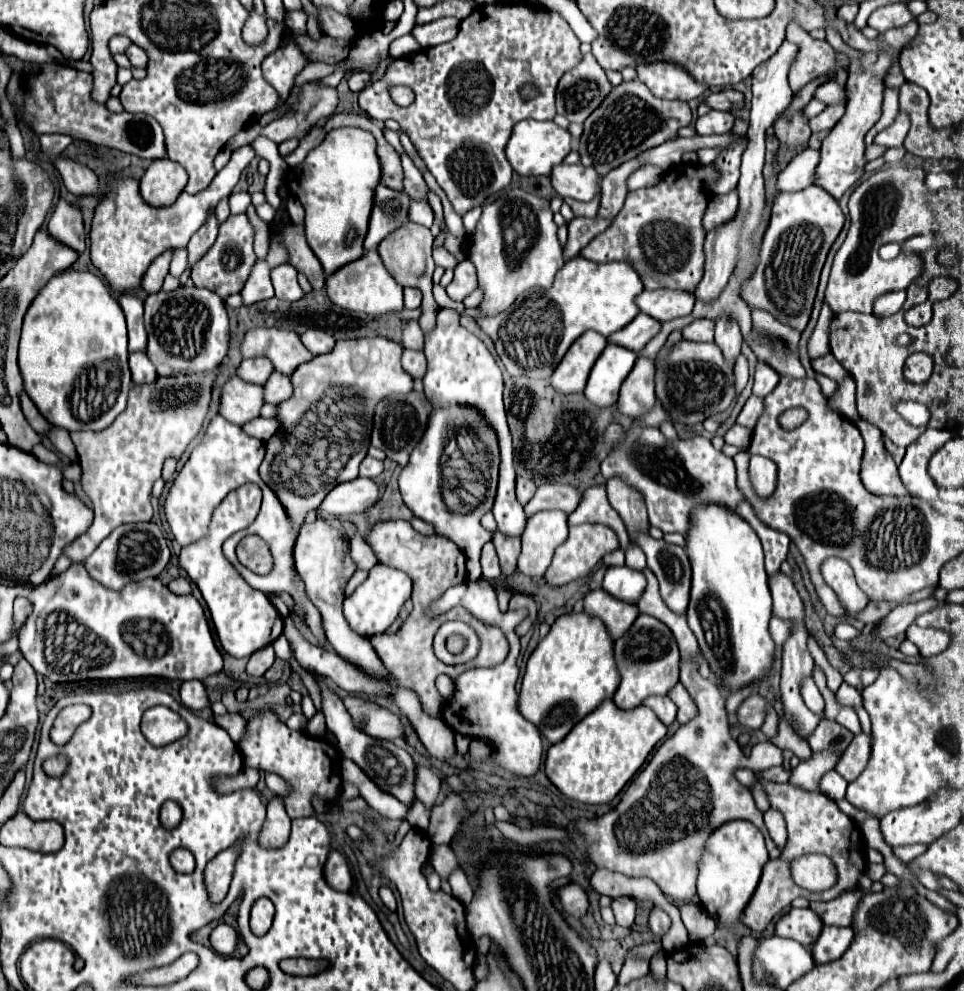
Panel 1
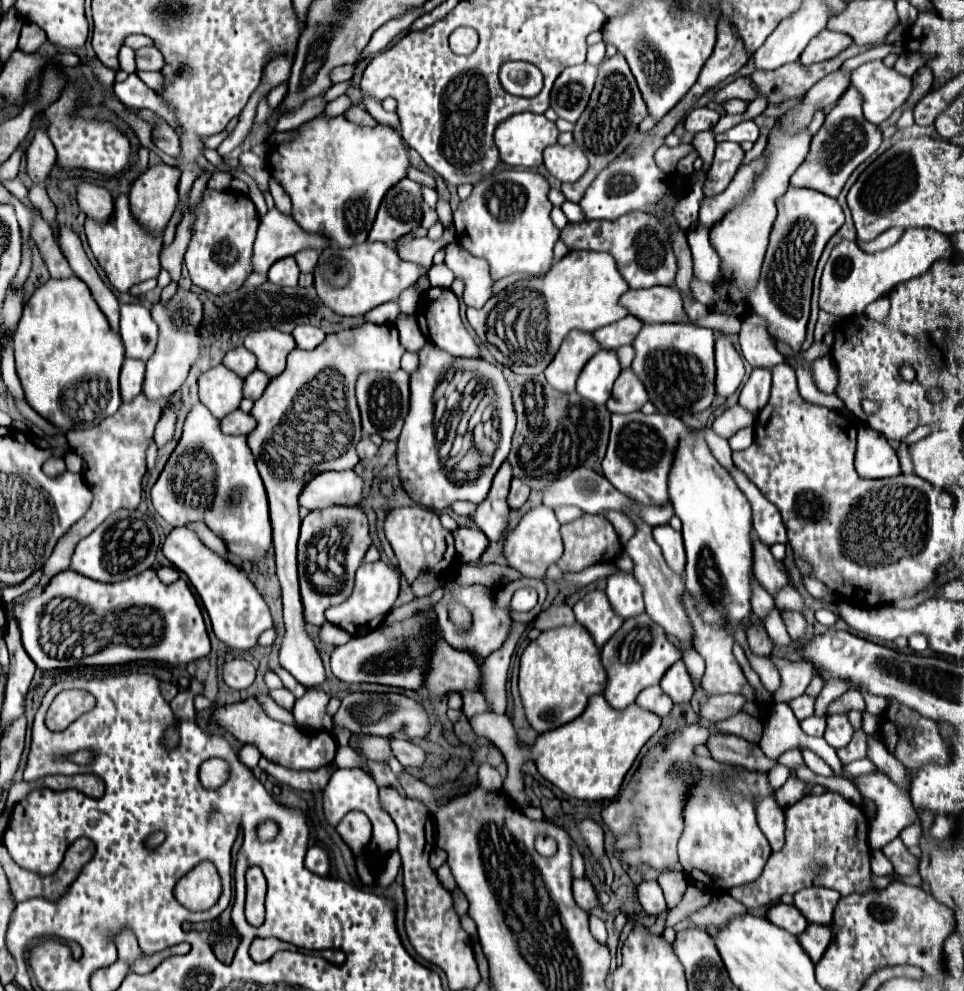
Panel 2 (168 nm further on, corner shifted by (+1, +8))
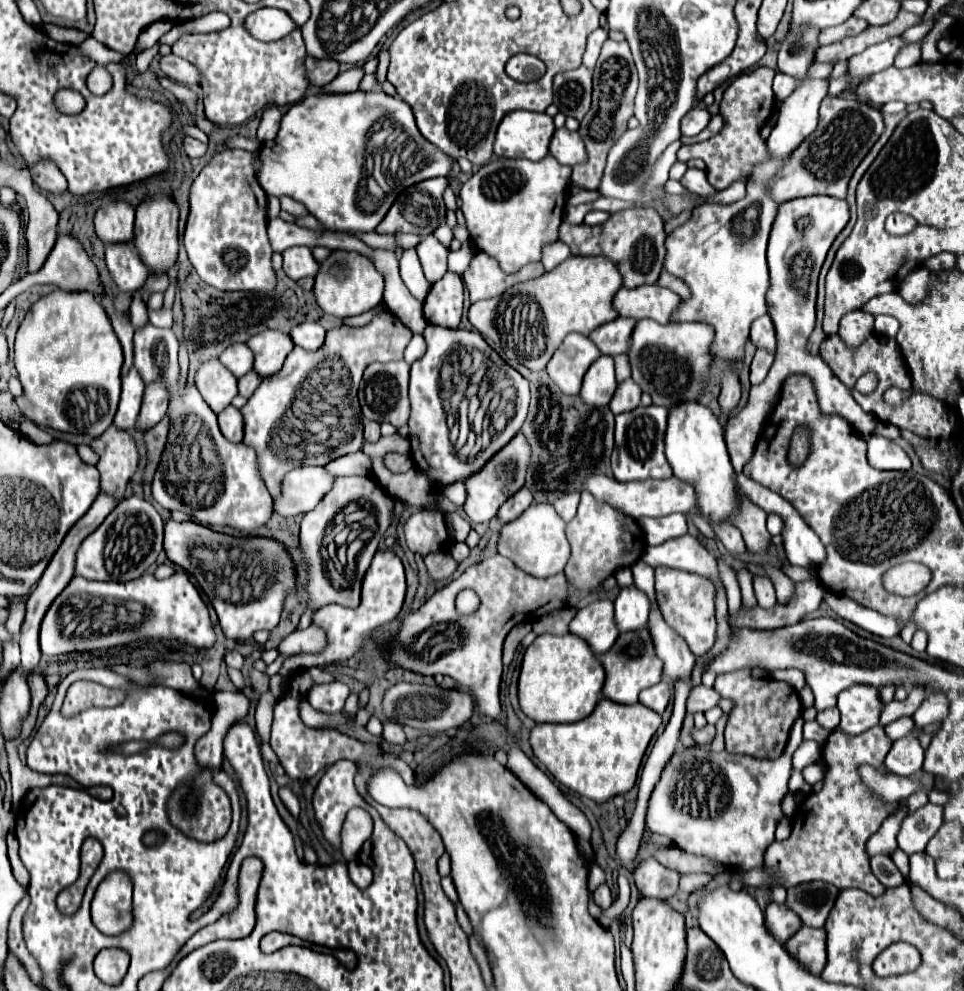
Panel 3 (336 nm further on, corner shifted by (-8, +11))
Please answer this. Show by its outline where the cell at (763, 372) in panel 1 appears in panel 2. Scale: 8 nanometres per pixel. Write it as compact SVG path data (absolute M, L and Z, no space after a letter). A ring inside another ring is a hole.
M746 320L742 322L742 328L740 328L740 348L742 348L744 358L752 366L772 368L772 366L784 362L784 356L772 344L768 330L764 326L756 326Z

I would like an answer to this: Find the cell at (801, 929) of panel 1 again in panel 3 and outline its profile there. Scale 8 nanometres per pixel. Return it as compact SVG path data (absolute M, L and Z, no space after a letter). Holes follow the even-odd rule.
M779 903L767 905L765 925L769 931L773 931L773 935L779 941L787 941L803 927L801 919L797 919L797 915L793 915L793 911L789 911L789 907L785 907L785 903L783 905L779 905Z

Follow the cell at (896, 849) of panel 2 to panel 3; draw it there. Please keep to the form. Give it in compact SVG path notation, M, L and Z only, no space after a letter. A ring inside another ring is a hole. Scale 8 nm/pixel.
M897 849L897 851L893 851L891 859L893 859L893 861L895 861L895 865L899 867L899 871L907 877L907 875L909 875L909 855L907 855L905 851Z

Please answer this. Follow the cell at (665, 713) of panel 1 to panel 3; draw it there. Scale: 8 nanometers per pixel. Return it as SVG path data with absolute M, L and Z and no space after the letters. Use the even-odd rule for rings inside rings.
M661 681L649 689L643 689L639 695L639 701L657 713L663 713L671 699L673 699L673 689L667 681Z

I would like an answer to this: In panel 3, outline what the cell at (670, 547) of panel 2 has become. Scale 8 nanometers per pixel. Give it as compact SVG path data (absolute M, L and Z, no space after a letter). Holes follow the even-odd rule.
M681 513L657 517L657 519L647 517L647 519L641 519L641 523L643 523L647 545L657 545L657 543L665 543L669 539L687 535L687 519Z

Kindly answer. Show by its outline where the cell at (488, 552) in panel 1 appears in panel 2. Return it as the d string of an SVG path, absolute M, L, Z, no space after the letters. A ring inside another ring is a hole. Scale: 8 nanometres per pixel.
M458 528L452 532L456 542L456 554L460 562L480 562L482 552L488 546L488 538L476 528Z

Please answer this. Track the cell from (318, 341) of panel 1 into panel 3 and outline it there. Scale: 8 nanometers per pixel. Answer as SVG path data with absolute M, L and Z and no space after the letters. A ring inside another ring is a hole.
M301 323L291 329L291 339L295 345L307 349L307 351L317 351L323 341L325 341L325 329L319 323Z

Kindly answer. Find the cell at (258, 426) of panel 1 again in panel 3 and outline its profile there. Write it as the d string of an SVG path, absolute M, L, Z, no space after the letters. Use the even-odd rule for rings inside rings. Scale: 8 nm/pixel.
M229 405L223 413L217 415L219 417L219 427L221 427L221 433L233 441L233 443L239 443L243 441L243 433L245 433L245 421L243 421L243 415L239 409L235 409L233 405Z

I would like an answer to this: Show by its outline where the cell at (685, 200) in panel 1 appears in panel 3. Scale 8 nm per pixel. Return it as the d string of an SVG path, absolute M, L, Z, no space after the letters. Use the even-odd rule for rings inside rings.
M623 209L613 213L603 225L589 227L585 223L581 225L569 225L563 223L559 231L559 239L571 247L573 255L605 255L609 257L623 275L623 287L635 289L641 285L657 283L663 263L665 263L665 235L663 235L663 223L661 217L653 209Z

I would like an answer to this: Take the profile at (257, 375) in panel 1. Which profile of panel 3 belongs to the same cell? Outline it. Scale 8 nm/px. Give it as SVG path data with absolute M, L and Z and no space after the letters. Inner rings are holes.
M235 343L229 345L219 361L235 375L235 377L243 377L249 369L253 369L253 351L249 351L249 347L245 343Z

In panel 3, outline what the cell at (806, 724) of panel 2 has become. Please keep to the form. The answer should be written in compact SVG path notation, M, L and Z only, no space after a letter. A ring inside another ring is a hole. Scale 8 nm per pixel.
M817 719L805 721L805 725L803 725L803 739L811 739L811 741L817 741L819 745L823 745L829 735L831 735L831 731L827 731L825 727L821 727L817 723Z

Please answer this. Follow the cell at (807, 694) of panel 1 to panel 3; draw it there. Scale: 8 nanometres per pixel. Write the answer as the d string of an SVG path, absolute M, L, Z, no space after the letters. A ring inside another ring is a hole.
M753 577L753 587L755 587L755 595L757 595L757 601L761 607L765 607L765 609L775 607L775 603L777 603L775 587L767 577Z

